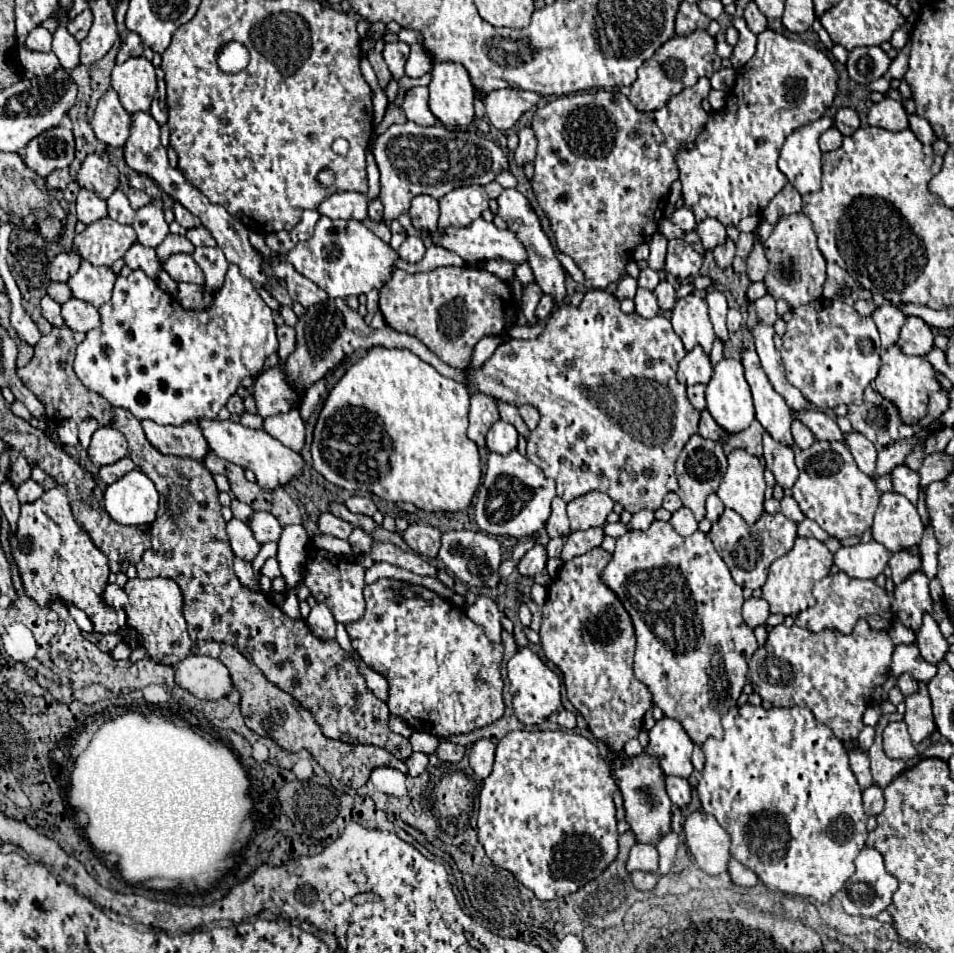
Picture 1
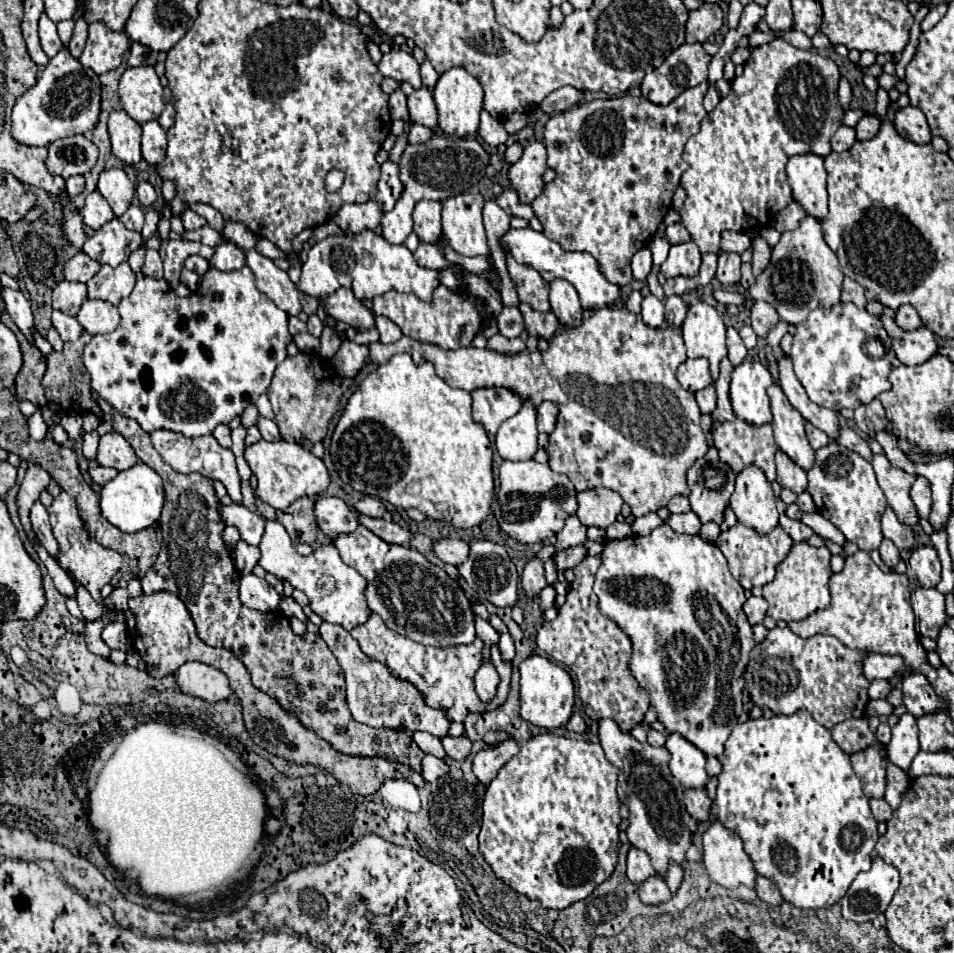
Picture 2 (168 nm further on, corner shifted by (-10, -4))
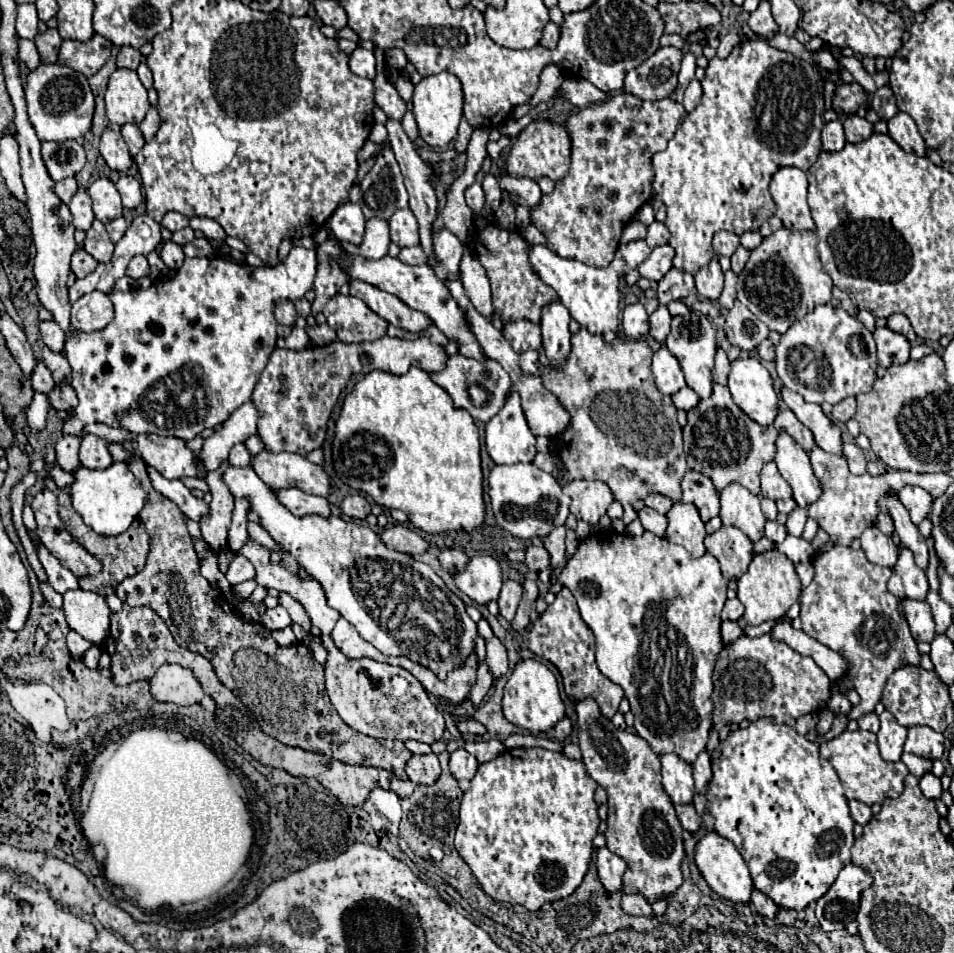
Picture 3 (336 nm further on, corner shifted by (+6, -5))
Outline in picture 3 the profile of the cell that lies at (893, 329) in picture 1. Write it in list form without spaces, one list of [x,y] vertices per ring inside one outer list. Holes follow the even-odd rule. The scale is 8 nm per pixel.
[[[896,313],[896,315],[888,317],[888,327],[890,327],[892,331],[896,331],[896,333],[904,335],[910,343],[914,343],[914,341],[916,341],[916,333],[914,333],[914,329],[912,329],[912,325],[910,325],[910,321],[908,321],[908,317],[906,317],[906,315]]]

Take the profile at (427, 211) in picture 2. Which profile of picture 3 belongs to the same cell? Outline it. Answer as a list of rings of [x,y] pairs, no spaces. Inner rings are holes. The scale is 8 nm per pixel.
[[[398,209],[390,219],[390,239],[400,249],[402,247],[414,247],[420,243],[418,239],[418,223],[410,209]]]

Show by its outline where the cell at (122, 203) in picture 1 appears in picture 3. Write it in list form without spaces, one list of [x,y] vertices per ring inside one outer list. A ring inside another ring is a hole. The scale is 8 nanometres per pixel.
[[[120,217],[120,219],[112,219],[108,225],[106,225],[106,229],[108,229],[108,235],[110,235],[110,239],[112,239],[112,243],[118,243],[120,239],[122,239],[122,235],[126,233],[126,221],[124,221],[124,217]]]

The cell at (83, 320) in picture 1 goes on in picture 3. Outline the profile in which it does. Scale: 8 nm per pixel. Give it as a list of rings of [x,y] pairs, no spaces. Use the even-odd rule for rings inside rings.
[[[92,291],[88,295],[82,295],[72,305],[72,327],[76,331],[92,333],[104,329],[114,319],[114,307],[104,291]]]

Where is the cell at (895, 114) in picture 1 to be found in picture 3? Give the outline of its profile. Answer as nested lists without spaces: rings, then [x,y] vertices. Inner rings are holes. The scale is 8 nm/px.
[[[896,113],[892,119],[888,119],[890,137],[904,147],[904,151],[912,151],[916,155],[926,155],[926,143],[922,135],[918,133],[918,127],[914,119],[908,113]]]

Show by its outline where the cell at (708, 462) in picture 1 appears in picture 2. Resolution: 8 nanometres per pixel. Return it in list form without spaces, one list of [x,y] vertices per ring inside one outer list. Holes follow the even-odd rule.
[[[714,446],[692,464],[688,470],[688,488],[690,488],[690,506],[698,514],[700,522],[722,524],[722,510],[728,506],[728,500],[734,492],[736,472],[720,462],[718,450]]]

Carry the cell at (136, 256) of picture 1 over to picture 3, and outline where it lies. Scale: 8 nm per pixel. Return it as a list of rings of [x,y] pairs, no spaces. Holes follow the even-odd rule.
[[[136,255],[136,257],[128,263],[128,267],[126,267],[126,275],[132,277],[132,279],[146,277],[148,273],[150,273],[150,269],[148,269],[148,261],[146,261],[144,255]]]

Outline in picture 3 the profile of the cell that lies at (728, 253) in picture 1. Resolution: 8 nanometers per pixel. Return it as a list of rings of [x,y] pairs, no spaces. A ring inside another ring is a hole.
[[[712,259],[706,267],[702,267],[696,277],[694,277],[694,283],[696,283],[696,291],[702,299],[710,299],[710,301],[716,301],[722,293],[722,283],[724,283],[724,273],[720,269],[720,263],[718,259]]]

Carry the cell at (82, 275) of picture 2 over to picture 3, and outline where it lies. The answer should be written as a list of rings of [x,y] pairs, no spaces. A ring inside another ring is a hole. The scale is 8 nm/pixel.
[[[76,251],[72,255],[72,271],[76,277],[90,275],[96,267],[98,267],[98,261],[92,259],[92,255],[88,255],[86,251]]]

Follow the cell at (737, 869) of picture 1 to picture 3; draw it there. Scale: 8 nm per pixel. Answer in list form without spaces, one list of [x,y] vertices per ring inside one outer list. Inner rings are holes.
[[[754,891],[754,893],[752,893],[752,905],[756,907],[756,911],[758,911],[760,915],[770,917],[770,919],[774,919],[776,913],[778,913],[778,909],[780,909],[768,895],[764,895],[764,893],[760,893],[760,891]]]

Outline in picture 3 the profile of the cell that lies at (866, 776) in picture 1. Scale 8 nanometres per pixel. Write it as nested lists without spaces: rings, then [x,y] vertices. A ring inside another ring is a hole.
[[[844,731],[838,737],[820,743],[820,755],[832,763],[836,769],[842,787],[844,787],[844,797],[846,799],[856,799],[866,805],[882,803],[888,797],[898,797],[904,791],[904,779],[908,775],[908,767],[898,761],[898,763],[886,763],[880,759],[880,751],[876,747],[876,735],[870,731]]]

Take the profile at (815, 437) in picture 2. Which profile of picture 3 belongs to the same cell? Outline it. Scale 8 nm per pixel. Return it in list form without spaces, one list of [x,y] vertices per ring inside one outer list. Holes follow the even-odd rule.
[[[714,383],[712,397],[700,401],[692,411],[688,411],[688,423],[682,429],[684,433],[684,455],[688,467],[702,475],[708,475],[720,493],[730,483],[740,483],[754,495],[760,495],[760,469],[764,463],[772,461],[776,455],[776,437],[786,431],[806,453],[814,449],[812,431],[798,421],[798,417],[790,409],[780,411],[780,425],[762,427],[756,421],[748,419],[744,411],[740,411],[728,395],[728,389]]]

